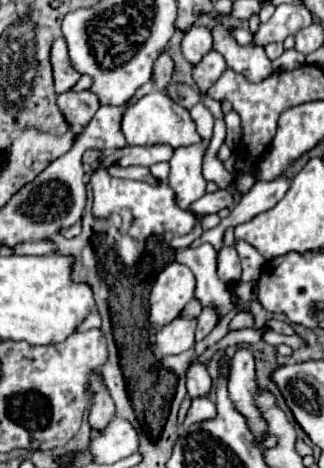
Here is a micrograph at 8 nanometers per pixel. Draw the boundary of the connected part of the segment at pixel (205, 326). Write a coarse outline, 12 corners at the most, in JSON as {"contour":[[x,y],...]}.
{"contour":[[207,307],[197,317],[195,343],[205,339],[217,325],[215,311]]}

